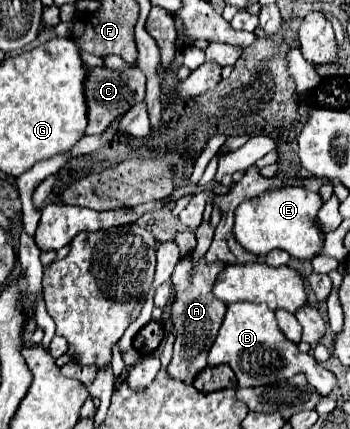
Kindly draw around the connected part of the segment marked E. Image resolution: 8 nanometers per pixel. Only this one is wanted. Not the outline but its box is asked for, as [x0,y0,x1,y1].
[235,186,323,258]

